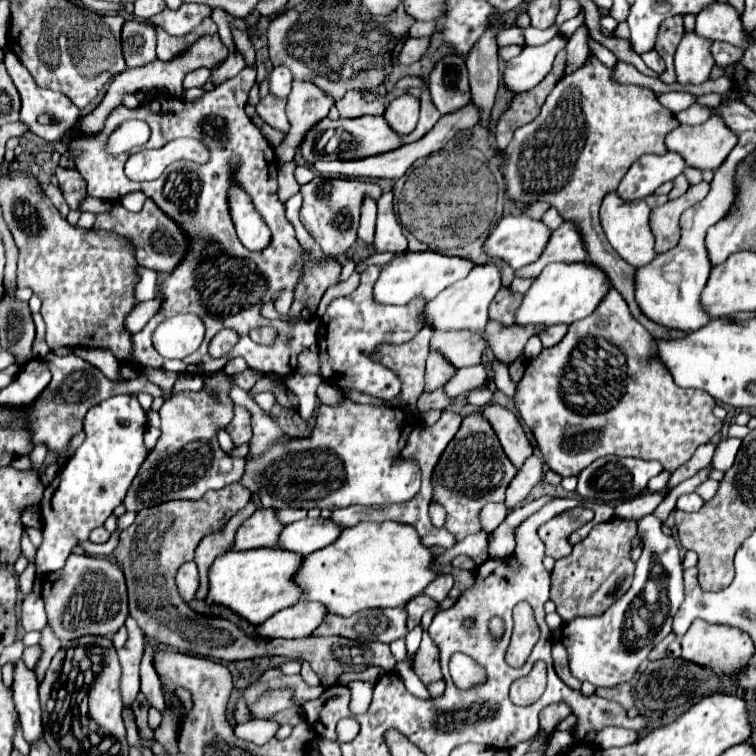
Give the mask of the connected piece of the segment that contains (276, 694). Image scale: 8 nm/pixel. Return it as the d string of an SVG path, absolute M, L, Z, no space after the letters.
M275 688L265 692L261 698L257 698L257 702L247 706L249 706L249 714L253 714L251 720L269 720L275 714L295 706L295 702L289 688Z

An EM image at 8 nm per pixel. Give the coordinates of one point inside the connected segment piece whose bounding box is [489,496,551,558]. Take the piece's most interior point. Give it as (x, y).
(501, 545)

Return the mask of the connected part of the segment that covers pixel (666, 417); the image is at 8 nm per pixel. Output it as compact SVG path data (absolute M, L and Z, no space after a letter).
M609 290L609 294L605 296L605 300L599 304L599 308L583 318L583 320L577 320L573 324L569 324L569 332L565 334L565 338L553 346L553 348L543 348L541 354L533 360L527 362L525 366L525 374L519 382L519 390L517 390L517 396L515 396L515 406L521 414L521 418L525 420L525 424L533 430L535 434L535 440L545 456L545 464L557 472L559 476L575 476L579 474L583 468L587 468L591 462L595 462L597 458L603 458L603 456L609 456L609 454L615 454L615 456L635 456L635 458L641 458L641 460L659 460L663 464L665 470L677 470L679 466L683 466L691 456L693 452L697 450L697 446L709 442L719 430L721 430L721 420L717 420L713 416L713 408L715 408L715 398L711 398L709 394L705 394L703 390L695 390L695 388L679 388L675 382L673 382L673 376L669 374L669 370L665 370L665 364L657 358L657 346L655 346L655 340L651 338L651 334L631 316L625 300L621 298L621 294L617 290Z

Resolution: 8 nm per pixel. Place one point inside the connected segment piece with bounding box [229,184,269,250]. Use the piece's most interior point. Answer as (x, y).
(251, 229)

